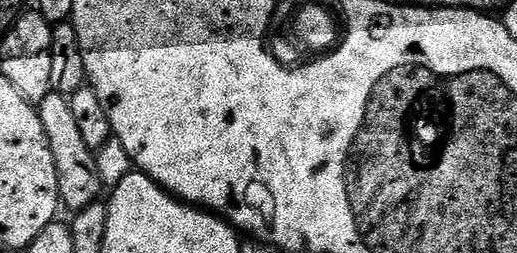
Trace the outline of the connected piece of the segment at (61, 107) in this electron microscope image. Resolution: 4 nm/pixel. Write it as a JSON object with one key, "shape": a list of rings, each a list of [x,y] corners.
{"shape":[[[52,92],[45,100],[37,103],[41,128],[45,128],[45,136],[49,140],[49,152],[53,152],[53,164],[57,164],[57,184],[59,185],[59,201],[68,211],[74,212],[89,204],[100,201],[103,182],[99,179],[99,166],[95,163],[96,151],[91,150],[81,137],[69,108],[69,101],[64,95]]]}

